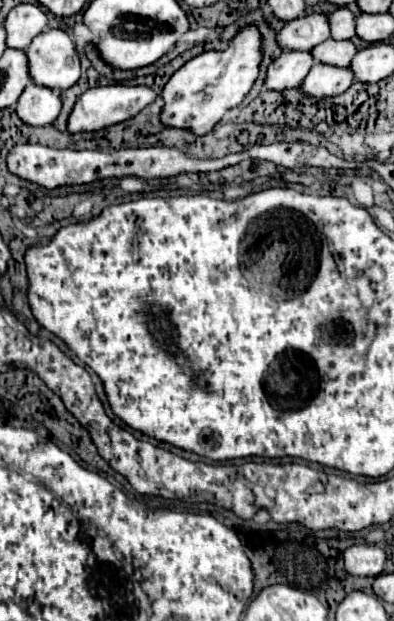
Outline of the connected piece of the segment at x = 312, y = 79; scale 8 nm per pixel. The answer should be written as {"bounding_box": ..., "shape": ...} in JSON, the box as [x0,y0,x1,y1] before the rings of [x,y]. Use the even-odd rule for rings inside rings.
{"bounding_box":[302,63,356,97],"shape":[[[314,63],[302,83],[302,91],[312,97],[334,97],[344,93],[354,81],[356,79],[350,67],[328,67],[326,63]]]}

